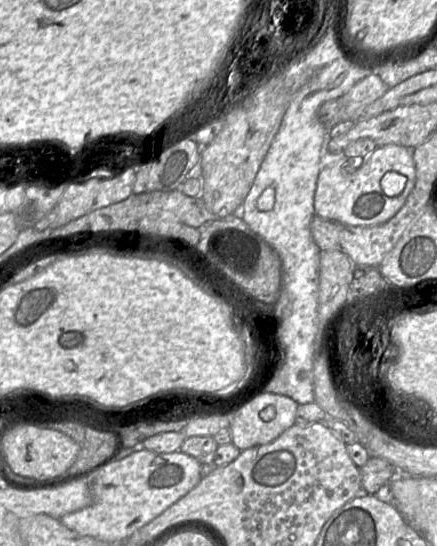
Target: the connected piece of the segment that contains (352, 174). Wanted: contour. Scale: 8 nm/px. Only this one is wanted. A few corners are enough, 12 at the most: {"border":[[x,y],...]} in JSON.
{"border":[[376,147],[318,174],[315,214],[375,226],[415,186],[412,150]]}

